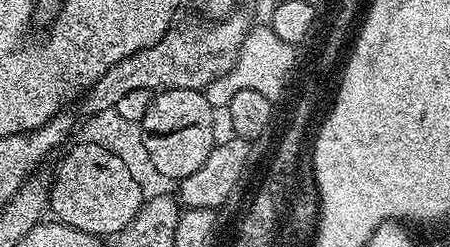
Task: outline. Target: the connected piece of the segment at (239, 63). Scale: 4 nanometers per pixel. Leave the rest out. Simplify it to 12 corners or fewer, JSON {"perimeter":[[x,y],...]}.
{"perimeter":[[253,27],[231,68],[204,90],[226,108],[240,89],[277,101],[295,47]]}

